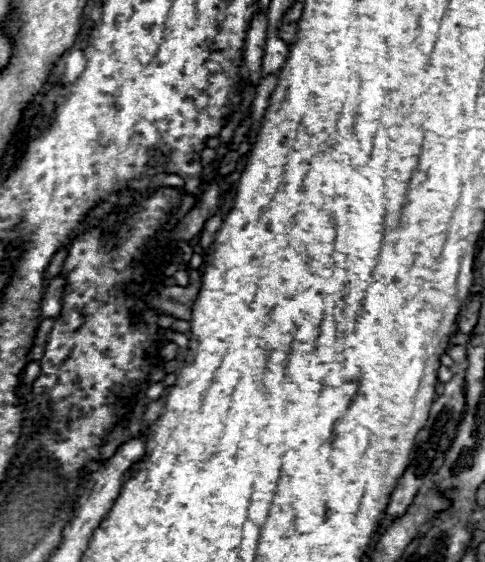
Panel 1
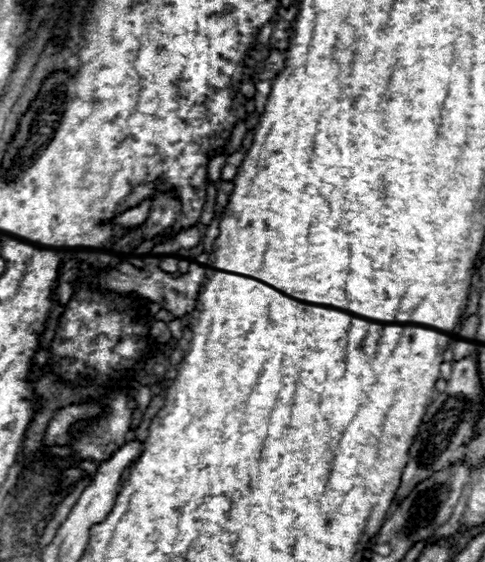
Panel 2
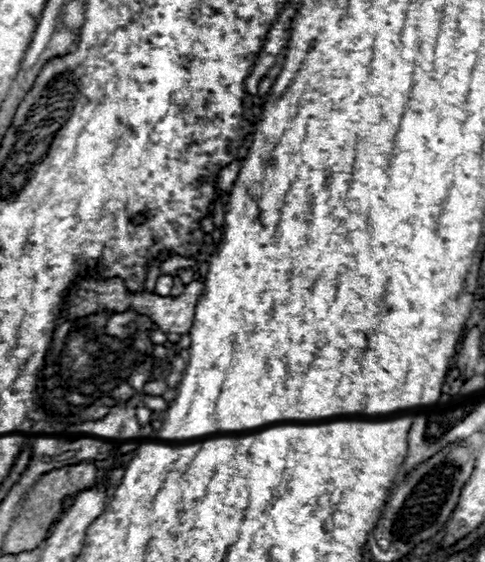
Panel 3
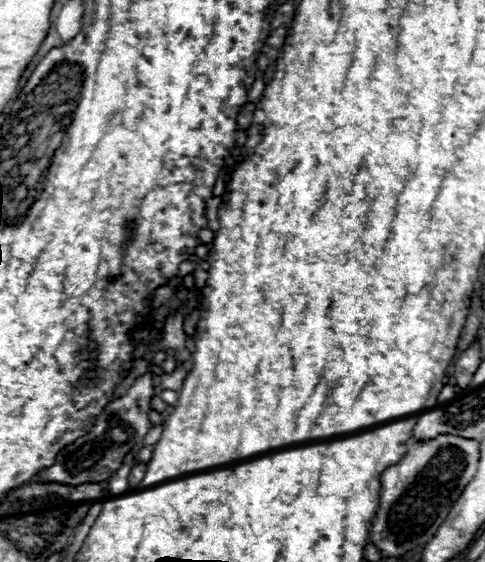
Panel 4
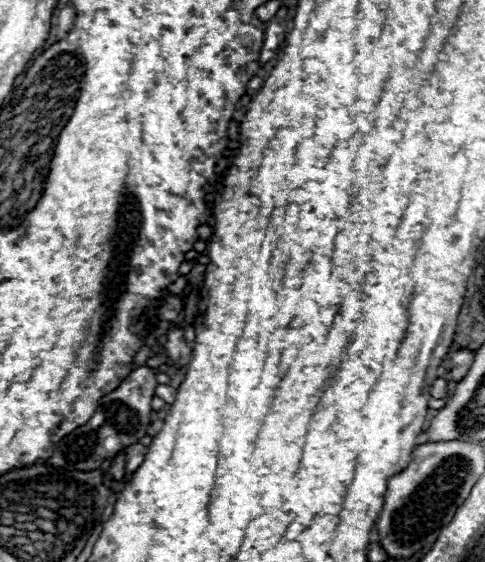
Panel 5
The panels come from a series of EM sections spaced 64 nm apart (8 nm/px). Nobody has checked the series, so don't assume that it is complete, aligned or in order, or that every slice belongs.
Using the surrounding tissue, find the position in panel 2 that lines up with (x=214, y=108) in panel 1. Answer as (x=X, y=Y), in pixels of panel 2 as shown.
(x=213, y=113)

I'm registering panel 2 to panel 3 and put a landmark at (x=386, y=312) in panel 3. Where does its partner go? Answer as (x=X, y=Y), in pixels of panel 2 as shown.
(x=382, y=308)

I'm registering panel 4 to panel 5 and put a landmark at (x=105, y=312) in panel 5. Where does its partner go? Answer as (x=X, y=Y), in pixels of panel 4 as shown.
(x=107, y=318)

